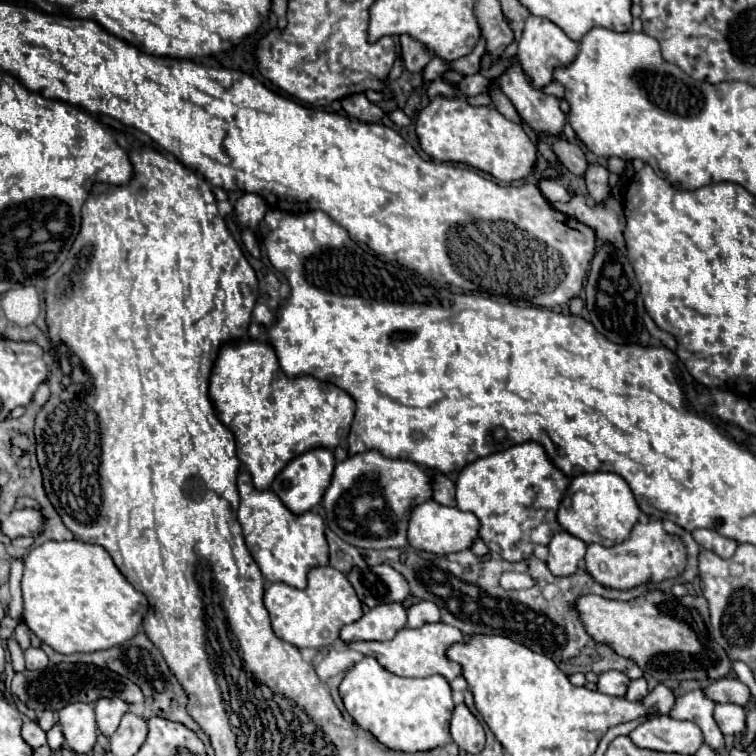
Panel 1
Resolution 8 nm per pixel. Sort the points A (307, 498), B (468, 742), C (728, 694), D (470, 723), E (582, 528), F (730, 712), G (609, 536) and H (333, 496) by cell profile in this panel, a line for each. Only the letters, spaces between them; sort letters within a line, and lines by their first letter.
A
B D
C
E G
F
H

